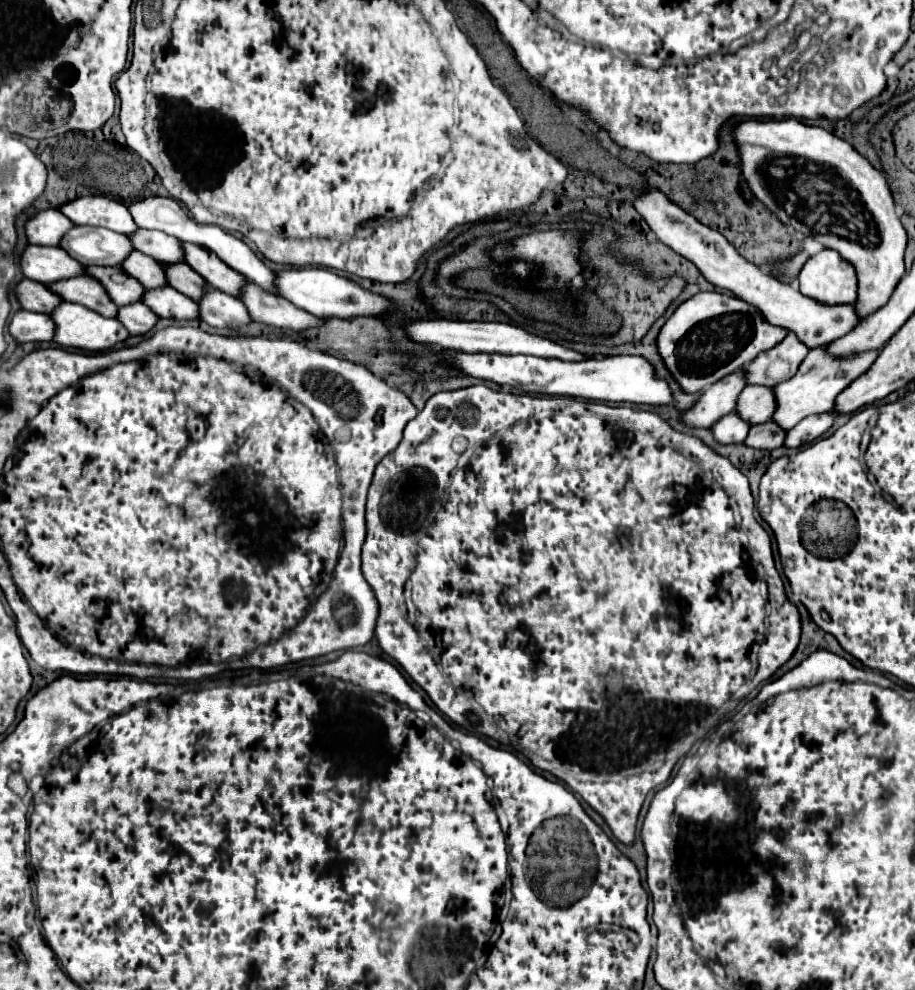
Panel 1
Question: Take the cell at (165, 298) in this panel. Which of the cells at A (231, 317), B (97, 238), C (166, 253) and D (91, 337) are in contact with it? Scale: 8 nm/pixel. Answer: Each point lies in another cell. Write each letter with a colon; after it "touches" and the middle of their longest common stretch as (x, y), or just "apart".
A: touches (199, 310)
B: apart
C: apart
D: apart

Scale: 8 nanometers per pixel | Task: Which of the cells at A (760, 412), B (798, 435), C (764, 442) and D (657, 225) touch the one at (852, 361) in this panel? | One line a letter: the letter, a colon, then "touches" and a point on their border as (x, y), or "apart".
A: touches (775, 401)
B: touches (807, 416)
C: touches (779, 425)
D: touches (820, 345)

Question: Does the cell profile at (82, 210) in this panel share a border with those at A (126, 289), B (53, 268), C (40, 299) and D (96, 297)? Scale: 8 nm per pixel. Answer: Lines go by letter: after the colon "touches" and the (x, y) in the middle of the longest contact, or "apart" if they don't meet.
A: apart
B: apart
C: apart
D: apart

